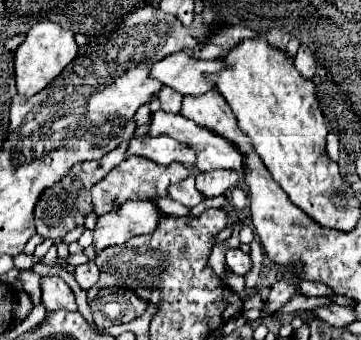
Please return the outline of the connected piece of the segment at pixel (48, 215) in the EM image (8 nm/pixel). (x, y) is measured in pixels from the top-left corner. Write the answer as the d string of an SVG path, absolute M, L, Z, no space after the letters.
M127 143L123 147L113 149L109 155L105 155L97 161L79 163L77 167L73 167L73 171L69 171L69 175L65 179L61 179L61 183L55 183L49 191L45 191L45 195L39 199L39 203L35 207L35 227L43 239L63 239L71 229L75 229L77 225L81 225L85 221L85 217L93 211L89 189L97 181L101 181L109 173L109 169L117 167L125 159L125 147L127 147Z

